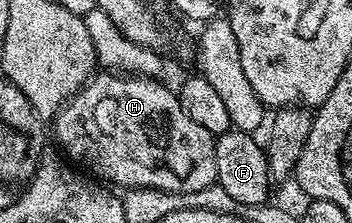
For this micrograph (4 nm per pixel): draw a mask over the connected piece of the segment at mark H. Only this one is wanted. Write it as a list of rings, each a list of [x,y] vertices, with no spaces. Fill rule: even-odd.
[[[121,72],[95,73],[58,111],[52,125],[61,153],[75,167],[111,187],[122,186],[126,190],[142,187],[145,190],[184,194],[198,192],[217,183],[215,135],[210,134],[208,128],[195,124],[188,112],[180,108],[177,93],[169,90],[157,77],[127,76]]]

